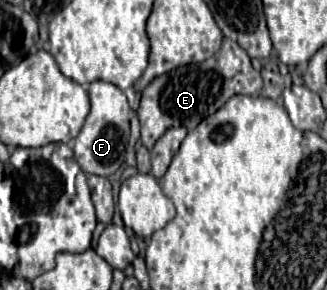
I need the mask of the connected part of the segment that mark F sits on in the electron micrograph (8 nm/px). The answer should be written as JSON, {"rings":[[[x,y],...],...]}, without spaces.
{"rings":[[[96,80],[88,86],[88,92],[92,108],[80,134],[74,138],[74,156],[86,174],[110,176],[126,160],[126,144],[130,136],[130,106],[126,94],[110,82]]]}

